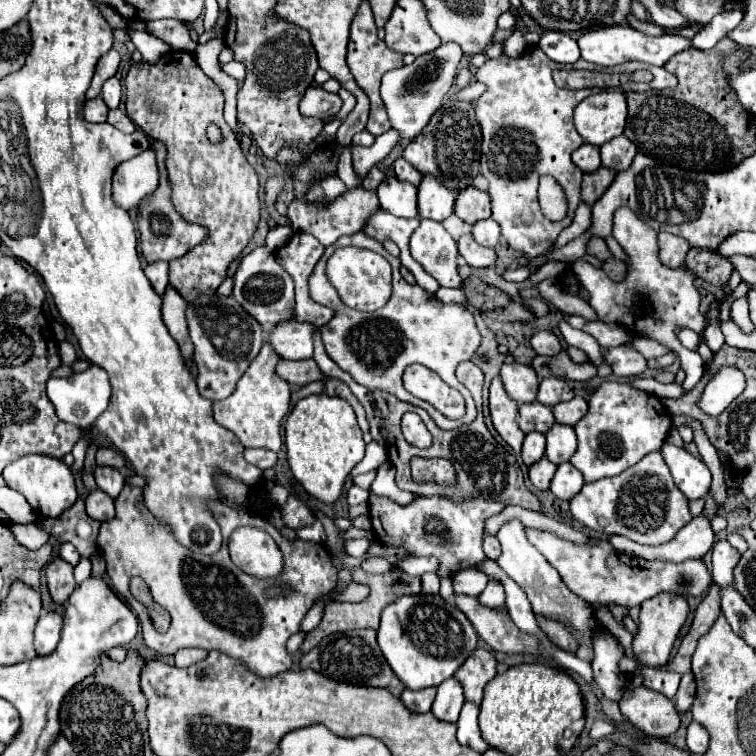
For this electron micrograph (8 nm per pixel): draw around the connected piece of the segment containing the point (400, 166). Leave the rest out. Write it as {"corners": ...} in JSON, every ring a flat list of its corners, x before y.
{"corners":[[397,158,395,160,395,164,393,164,393,168,395,168,395,176,397,178,401,178,401,180,405,180,405,182,411,182,413,186,419,186,419,182,423,180,423,174,419,172,419,170,415,170,407,160,403,160,403,158]]}

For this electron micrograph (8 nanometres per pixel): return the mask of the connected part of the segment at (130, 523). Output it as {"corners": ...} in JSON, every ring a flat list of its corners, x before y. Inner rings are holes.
{"corners":[[125,482,125,488,115,498,115,506,115,518,101,522,97,536,97,548,107,562,107,574,113,588,131,606,141,622,141,602,137,602,129,592,131,576,139,576,151,588,155,602,159,602,171,614,171,628,167,634,159,634,153,628,153,622,141,622,145,644,151,650,157,654,175,654,179,648,221,650,233,658,243,660,249,670,259,676,275,676,293,666,293,658,287,654,285,642,291,634,299,632,299,624,315,600,331,592,337,584,337,572,333,572,333,564,325,546,305,540,289,542,265,518,251,512,239,512,219,500,211,500,209,512,213,512,213,518,221,526,223,546,217,554,205,556,191,552,177,542,171,526,155,518,145,508,141,488,129,486,129,482],[239,526,257,526,273,536,283,552,285,564,277,582,249,576,231,562,227,554,227,540,229,534],[279,582,289,584,291,592,287,596,267,600,265,588]]}

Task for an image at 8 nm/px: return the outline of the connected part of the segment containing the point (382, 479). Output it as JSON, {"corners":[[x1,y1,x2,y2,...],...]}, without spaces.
{"corners":[[385,462,377,470,377,476,372,483,369,492,371,495,387,496,400,505,411,503,416,495,397,488,395,483,396,470,390,462]]}

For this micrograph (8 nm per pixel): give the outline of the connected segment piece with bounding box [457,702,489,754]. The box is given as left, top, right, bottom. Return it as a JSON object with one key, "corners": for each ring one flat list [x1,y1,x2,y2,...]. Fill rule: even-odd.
{"corners":[[465,702,459,722,457,722,457,740,463,746,471,746,479,754,483,754,485,748,489,748,489,744,483,740,483,736,479,732,477,716,479,716,479,706,473,702]]}

